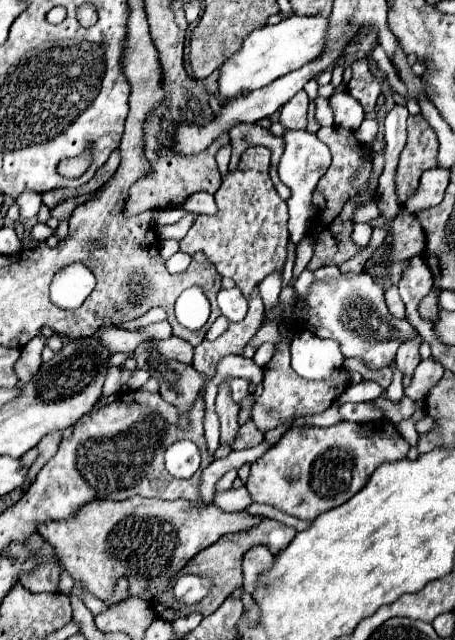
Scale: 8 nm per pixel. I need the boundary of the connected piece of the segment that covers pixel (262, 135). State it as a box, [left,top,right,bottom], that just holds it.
[229,123,291,195]

